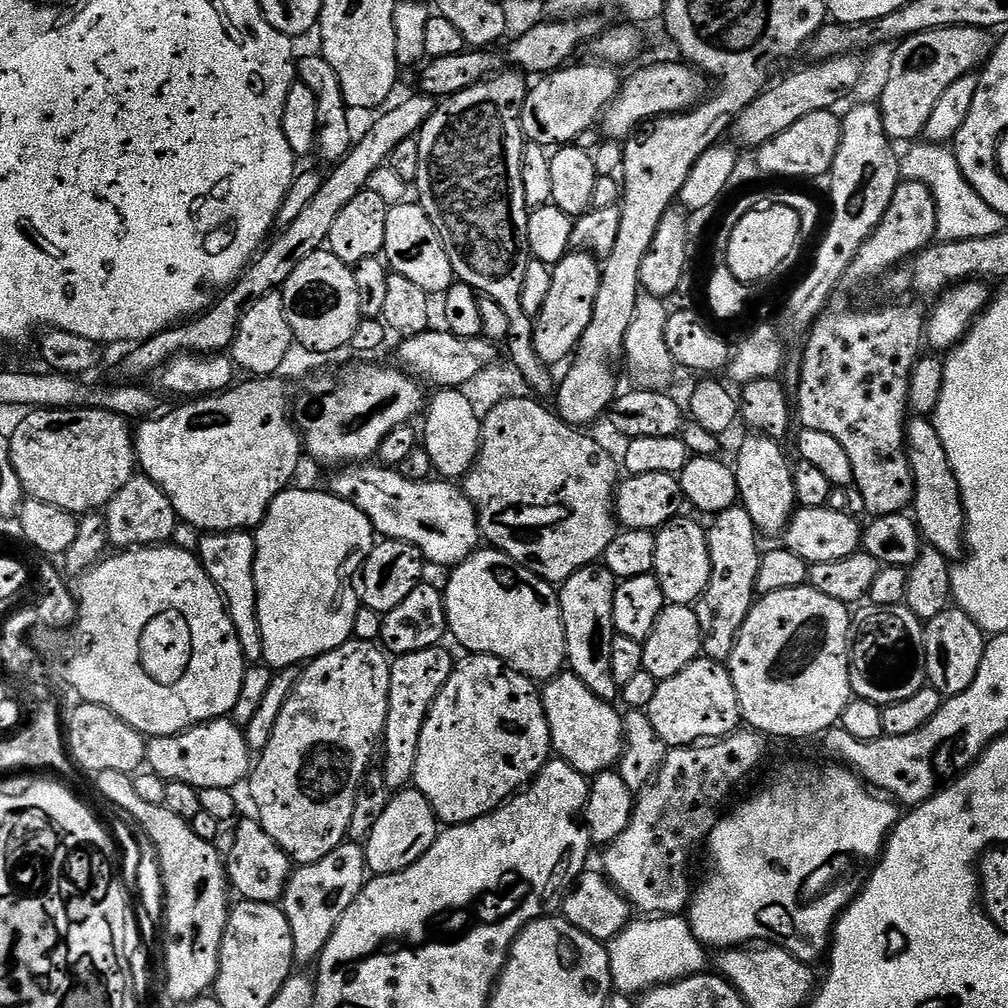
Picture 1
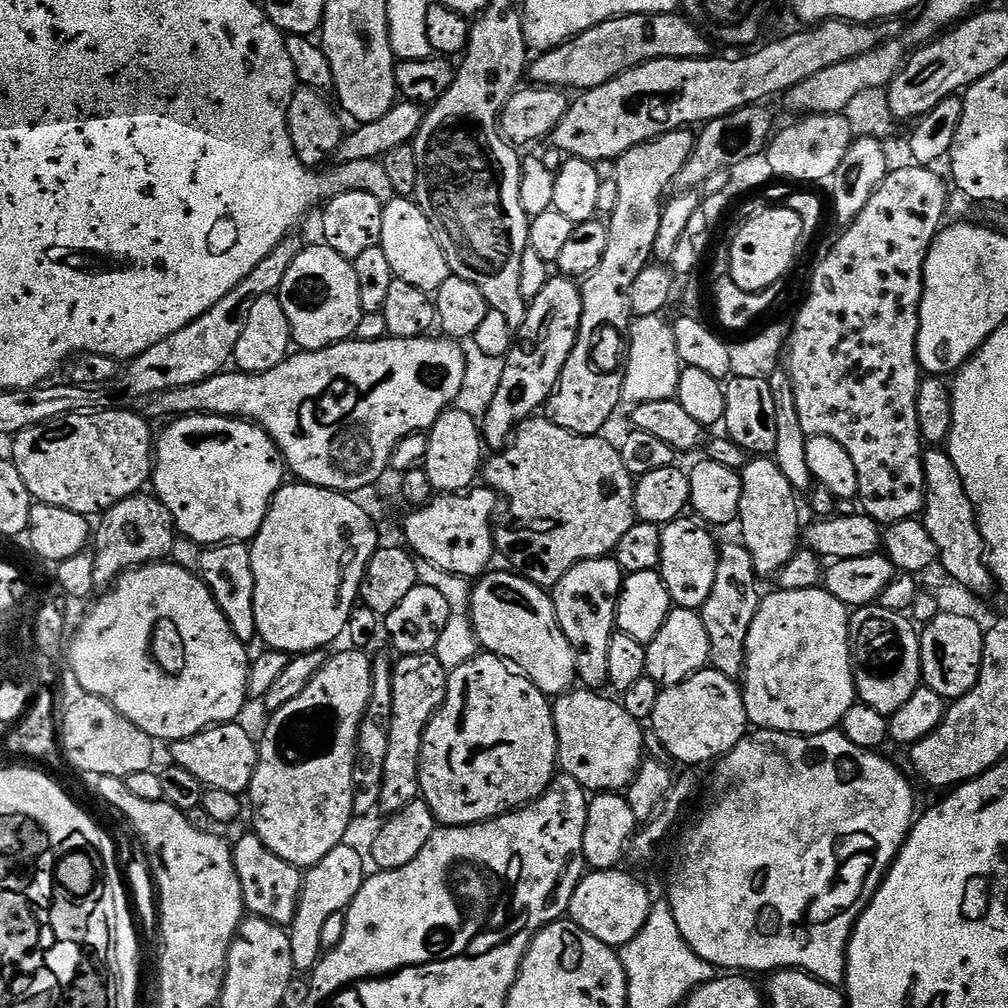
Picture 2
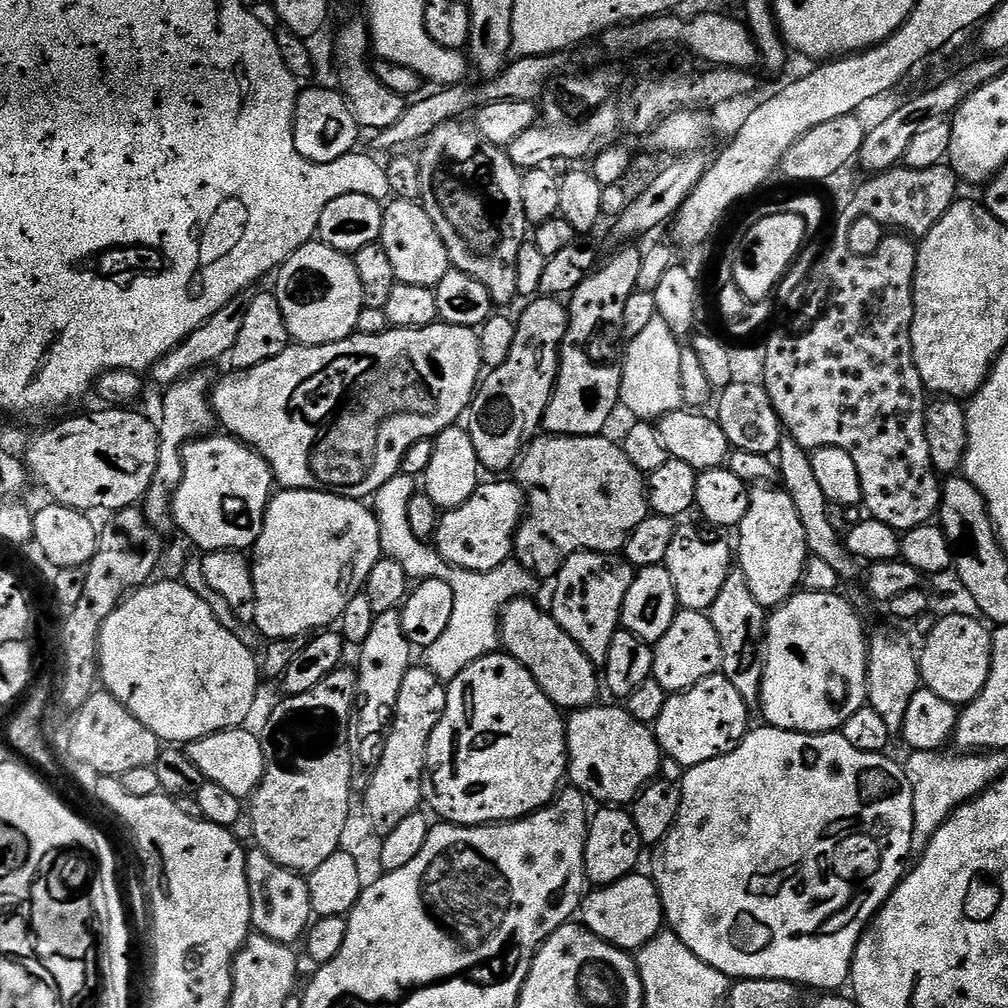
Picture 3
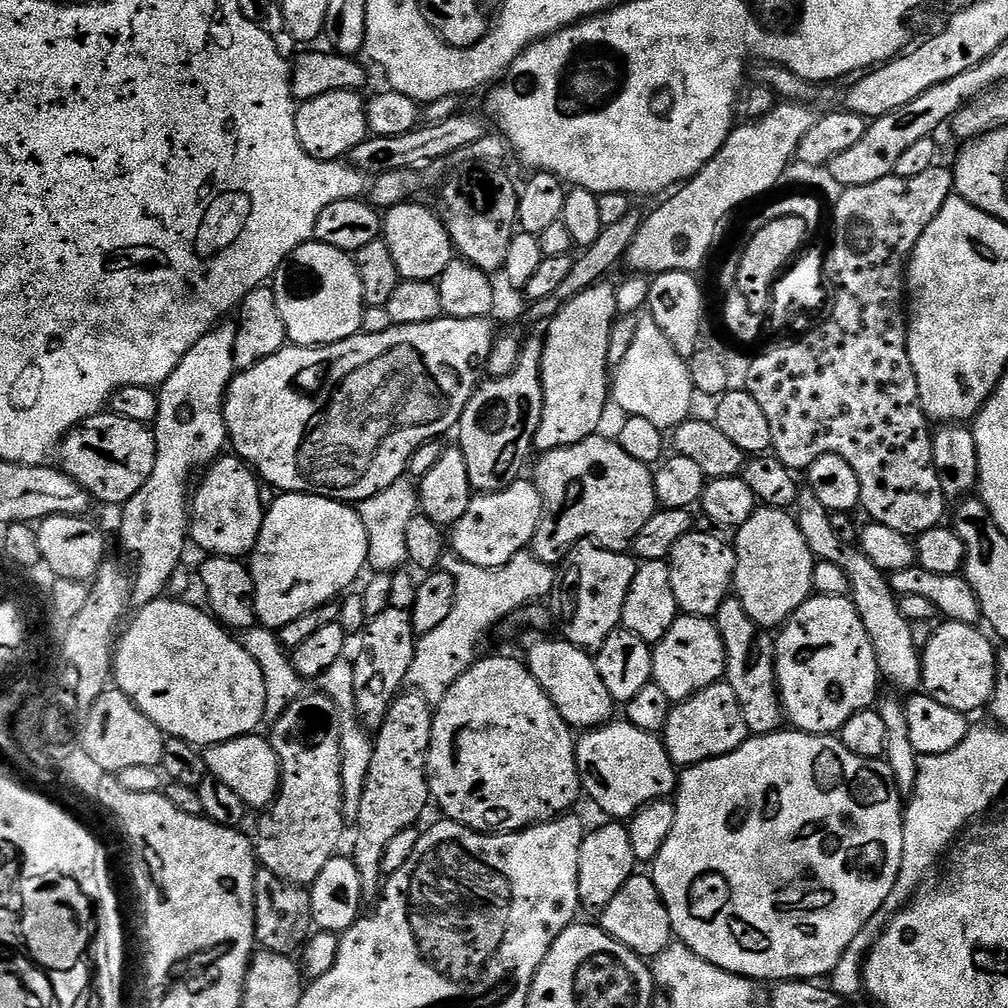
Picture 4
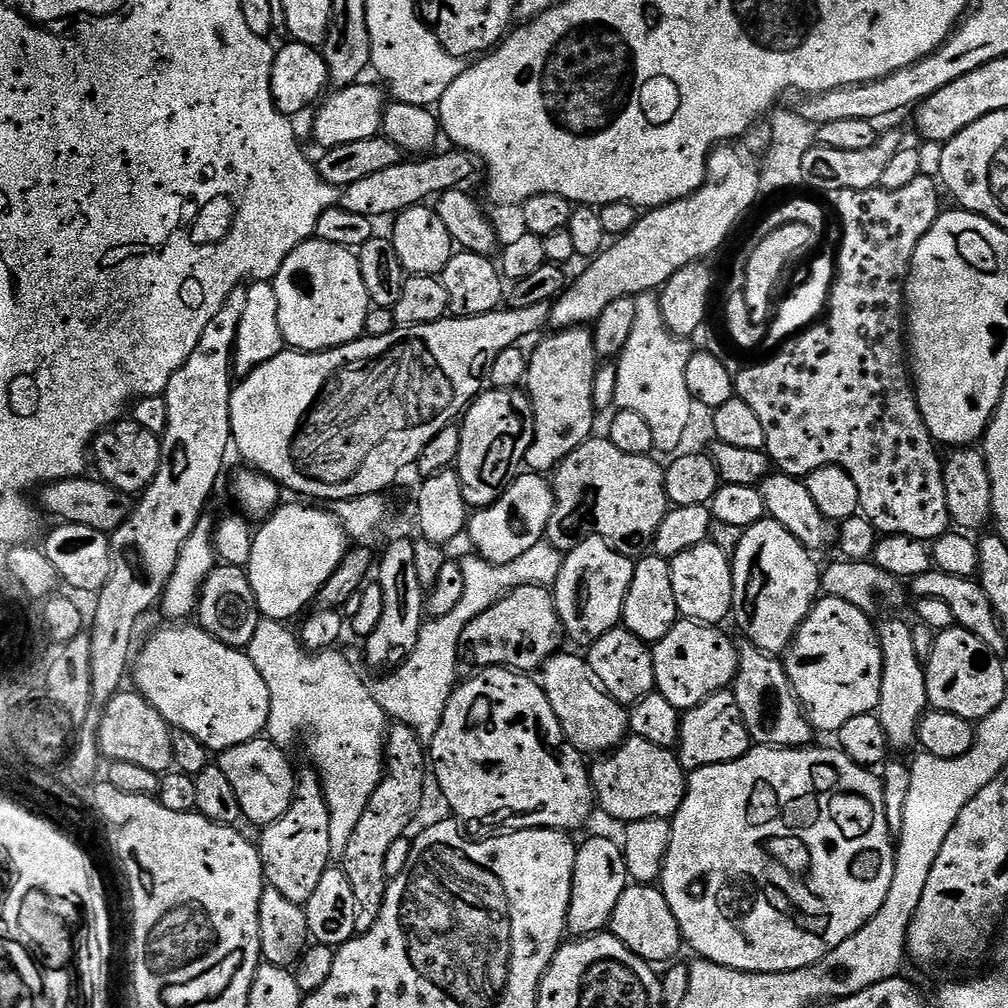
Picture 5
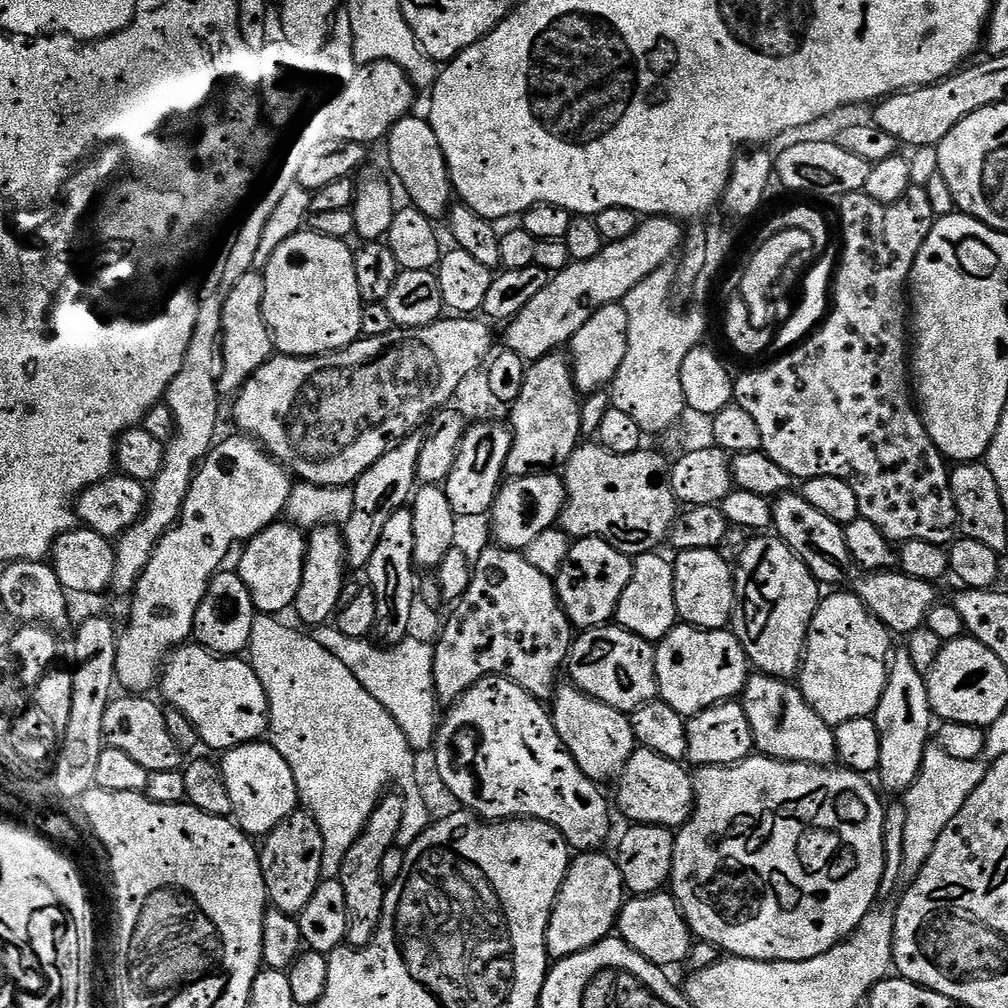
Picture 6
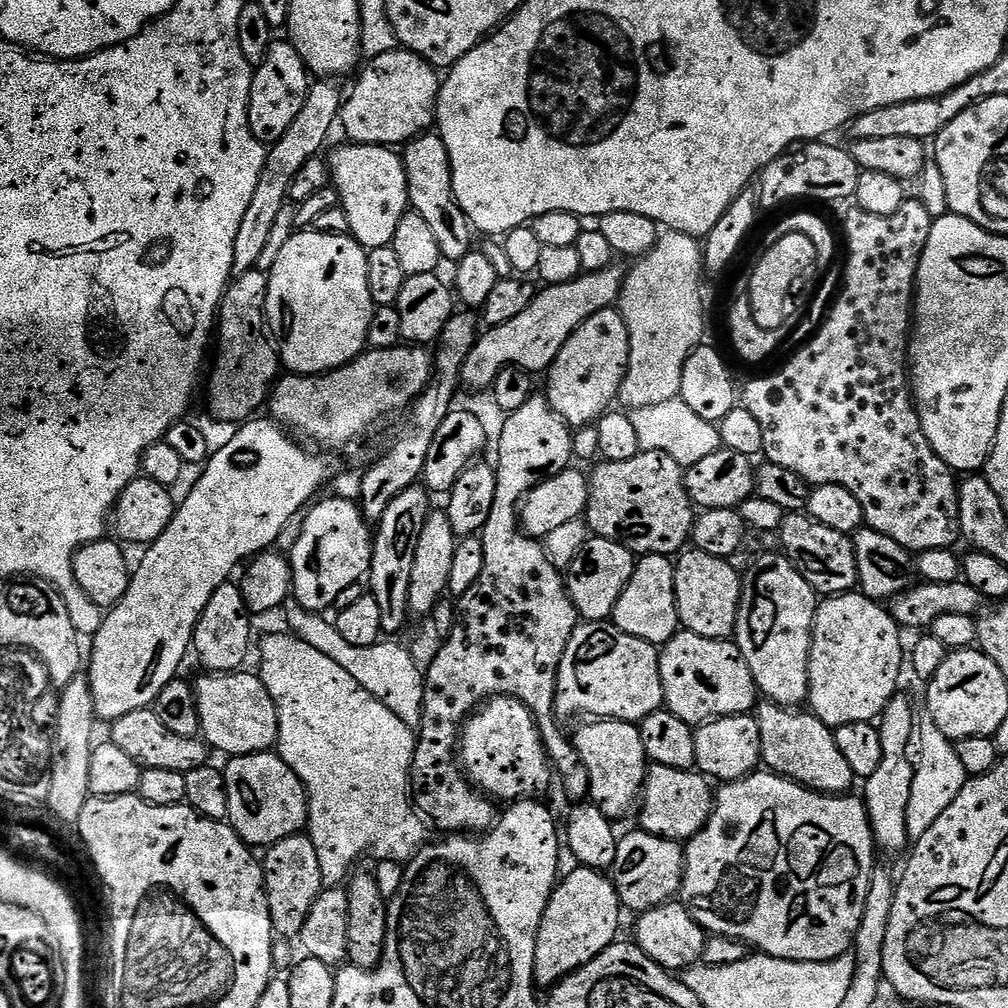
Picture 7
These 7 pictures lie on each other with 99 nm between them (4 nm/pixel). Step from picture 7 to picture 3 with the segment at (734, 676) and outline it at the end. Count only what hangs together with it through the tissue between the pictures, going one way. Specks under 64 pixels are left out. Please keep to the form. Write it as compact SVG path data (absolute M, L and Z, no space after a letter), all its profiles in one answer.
M680 610L674 622L670 622L670 630L666 630L666 634L662 634L662 638L654 645L651 679L662 682L670 694L684 692L702 682L702 678L717 675L721 662L722 642L718 642L718 630L714 630L707 614Z

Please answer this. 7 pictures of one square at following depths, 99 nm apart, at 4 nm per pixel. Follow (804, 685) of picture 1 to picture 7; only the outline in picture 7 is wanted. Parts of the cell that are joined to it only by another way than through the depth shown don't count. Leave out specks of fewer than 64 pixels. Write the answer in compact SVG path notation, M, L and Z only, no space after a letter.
M853 590L842 596L829 596L819 601L816 622L812 626L812 653L810 654L810 687L807 703L810 711L835 730L850 722L872 722L897 695L900 671L906 668L906 646L900 641L902 629L883 603Z

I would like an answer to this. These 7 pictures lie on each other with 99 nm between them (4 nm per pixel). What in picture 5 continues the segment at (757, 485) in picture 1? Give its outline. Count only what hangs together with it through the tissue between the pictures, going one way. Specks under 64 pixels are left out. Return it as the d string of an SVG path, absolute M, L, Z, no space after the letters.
M765 518L754 526L743 529L739 533L740 541L736 544L736 553L731 553L732 577L734 578L734 598L732 599L732 616L740 627L743 639L752 644L758 650L773 654L787 653L792 645L792 639L802 622L812 612L820 590L821 565L816 565L817 557L809 552L786 526L782 526L777 520Z

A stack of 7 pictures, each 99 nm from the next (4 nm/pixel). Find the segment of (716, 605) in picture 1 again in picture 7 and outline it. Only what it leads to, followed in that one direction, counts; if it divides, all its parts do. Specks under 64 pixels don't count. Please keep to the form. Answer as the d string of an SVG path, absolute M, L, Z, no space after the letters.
M764 702L755 709L754 715L760 731L760 758L767 771L775 772L777 776L785 776L786 779L801 784L803 788L813 788L816 792L844 794L851 789L848 787L854 783L854 777L842 750L838 750L835 731L813 716L811 711L783 708L780 704Z

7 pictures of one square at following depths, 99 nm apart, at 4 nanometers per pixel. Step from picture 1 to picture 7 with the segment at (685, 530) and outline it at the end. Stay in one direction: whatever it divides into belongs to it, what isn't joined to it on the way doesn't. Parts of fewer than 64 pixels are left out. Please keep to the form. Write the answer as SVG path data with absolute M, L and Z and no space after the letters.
M684 550L675 561L674 590L681 625L702 638L729 639L736 631L742 591L741 573L736 573L731 559L723 560L714 554Z

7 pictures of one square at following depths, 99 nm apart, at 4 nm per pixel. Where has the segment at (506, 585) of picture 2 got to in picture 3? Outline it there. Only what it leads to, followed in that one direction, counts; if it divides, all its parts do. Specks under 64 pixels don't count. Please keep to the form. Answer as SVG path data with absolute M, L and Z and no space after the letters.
M532 598L510 600L504 605L500 614L500 643L503 651L512 656L538 682L538 686L561 710L591 708L597 703L596 695L602 692L602 680L598 675L597 665L586 658L586 654L558 626L551 611L539 608Z

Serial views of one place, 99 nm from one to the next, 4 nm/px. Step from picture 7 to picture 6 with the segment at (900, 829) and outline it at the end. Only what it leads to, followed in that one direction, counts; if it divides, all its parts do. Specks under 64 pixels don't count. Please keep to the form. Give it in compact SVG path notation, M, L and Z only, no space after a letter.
M907 650L898 652L891 657L886 690L878 702L874 719L878 726L878 738L882 738L882 754L878 769L881 784L879 787L885 793L888 791L904 794L918 778L924 752L930 747L930 737L934 732L934 713L928 697L926 676L918 672Z

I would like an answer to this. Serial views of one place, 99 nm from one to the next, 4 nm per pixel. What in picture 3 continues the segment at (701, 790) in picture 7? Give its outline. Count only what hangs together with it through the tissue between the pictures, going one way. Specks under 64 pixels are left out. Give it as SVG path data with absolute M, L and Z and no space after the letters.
M600 707L578 708L567 717L567 779L571 787L579 788L593 801L601 800L601 805L628 806L661 775L660 743L656 740L655 731L649 725L635 720L627 707Z

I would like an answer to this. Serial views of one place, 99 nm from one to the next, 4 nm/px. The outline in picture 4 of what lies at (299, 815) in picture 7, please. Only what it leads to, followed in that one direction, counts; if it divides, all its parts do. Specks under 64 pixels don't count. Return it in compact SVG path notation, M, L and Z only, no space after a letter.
M260 734L250 736L239 736L233 740L227 740L221 744L214 744L203 749L204 764L208 767L211 779L218 782L226 782L226 786L230 786L230 790L234 790L234 794L238 794L238 798L242 798L242 802L250 810L267 809L276 800L276 796L280 792L280 759L278 754L274 754L274 746L271 739L260 737Z

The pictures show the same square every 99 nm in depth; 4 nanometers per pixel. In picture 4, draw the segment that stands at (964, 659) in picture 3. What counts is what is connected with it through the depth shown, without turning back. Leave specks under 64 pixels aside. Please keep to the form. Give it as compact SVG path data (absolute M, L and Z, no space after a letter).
M944 622L935 629L932 637L922 649L922 688L942 706L973 714L987 705L996 689L997 649L980 633L979 627L971 624Z

